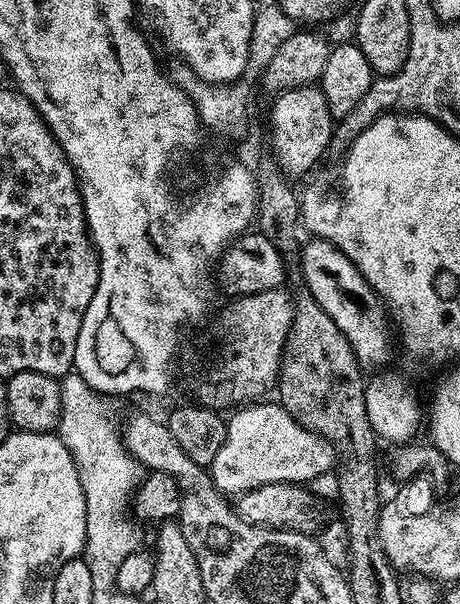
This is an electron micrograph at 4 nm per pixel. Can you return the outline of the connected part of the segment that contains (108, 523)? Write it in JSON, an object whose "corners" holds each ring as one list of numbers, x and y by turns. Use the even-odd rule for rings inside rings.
{"corners":[[75,370,70,371,68,376,60,377,59,383,59,435,63,447,73,456,85,499,83,558,87,562,87,570,91,570,92,583,109,584,115,582,119,566,123,566,130,554,139,548,131,501,141,487,143,469,126,447,122,429,117,429,117,420,105,405,106,397,95,391]]}

